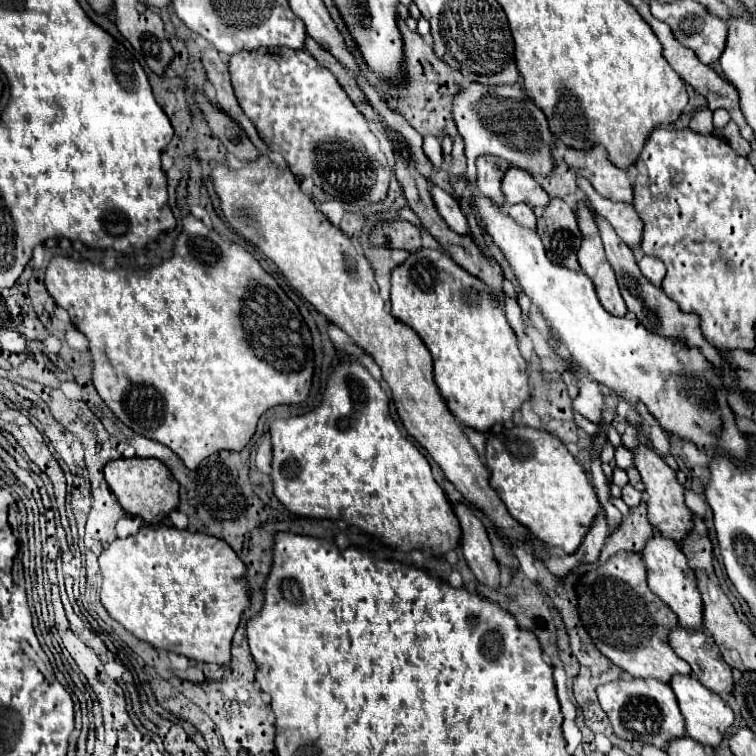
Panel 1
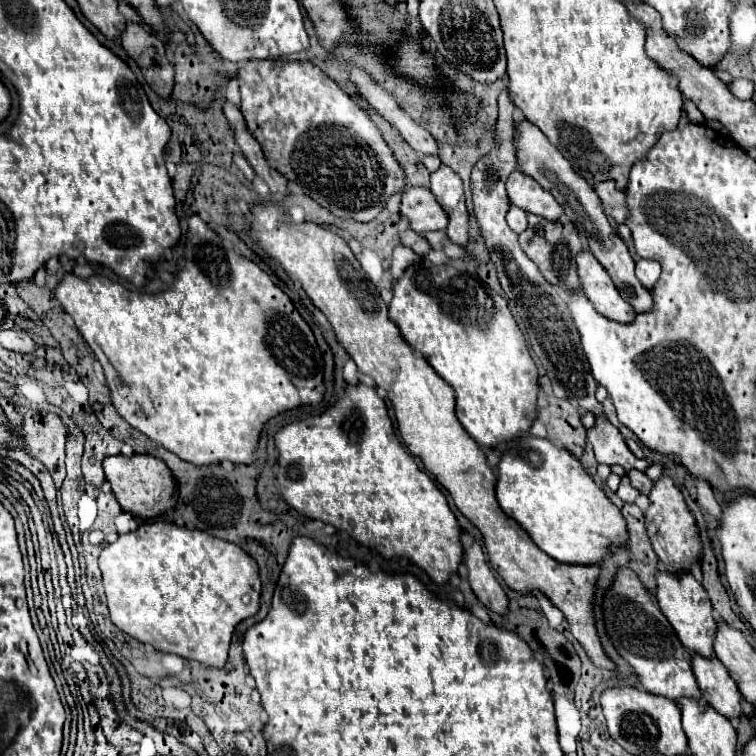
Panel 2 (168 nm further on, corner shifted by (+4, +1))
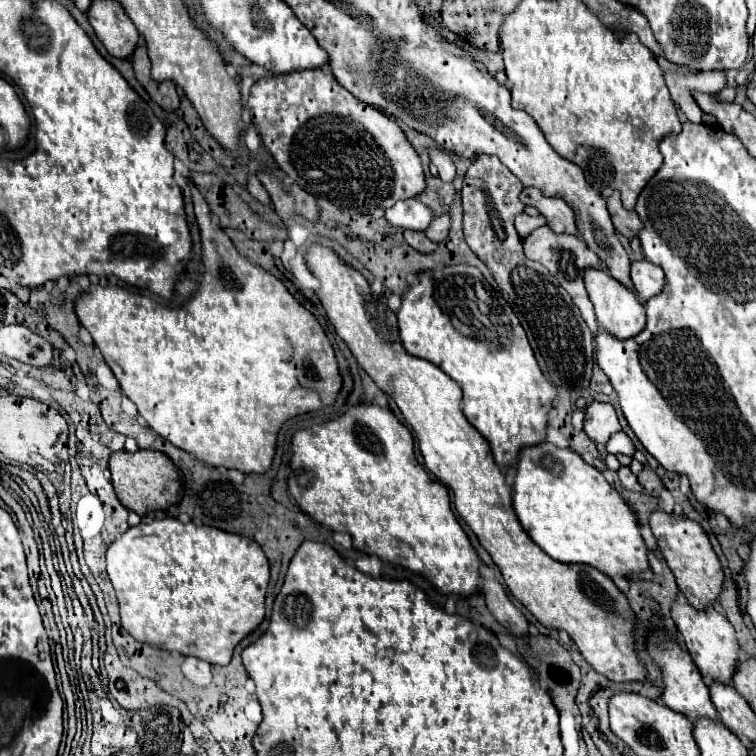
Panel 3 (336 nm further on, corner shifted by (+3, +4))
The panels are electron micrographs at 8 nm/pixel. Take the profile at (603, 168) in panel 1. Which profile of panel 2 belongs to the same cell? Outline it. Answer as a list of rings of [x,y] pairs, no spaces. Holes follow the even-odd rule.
[[[608,180],[608,182],[602,182],[602,184],[596,184],[596,194],[600,196],[608,218],[614,224],[624,224],[626,222],[626,216],[628,216],[624,192],[618,190],[612,180]]]

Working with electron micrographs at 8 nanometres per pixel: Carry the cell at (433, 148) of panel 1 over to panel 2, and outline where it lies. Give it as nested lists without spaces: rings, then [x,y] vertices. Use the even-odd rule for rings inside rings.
[[[408,188],[400,198],[400,216],[410,222],[410,228],[418,234],[430,230],[444,230],[448,216],[436,202],[434,194],[426,188]]]

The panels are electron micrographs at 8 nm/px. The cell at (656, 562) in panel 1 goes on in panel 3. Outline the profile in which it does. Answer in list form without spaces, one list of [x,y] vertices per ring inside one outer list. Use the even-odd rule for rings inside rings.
[[[675,599],[671,605],[671,617],[677,625],[677,631],[687,647],[687,651],[691,653],[695,665],[699,667],[703,677],[711,677],[715,681],[723,681],[729,683],[731,681],[731,673],[735,671],[737,659],[739,659],[739,645],[737,645],[737,637],[735,637],[735,629],[733,625],[725,619],[723,613],[719,613],[713,605],[709,605],[707,609],[695,609],[689,605],[689,601],[685,599]]]

